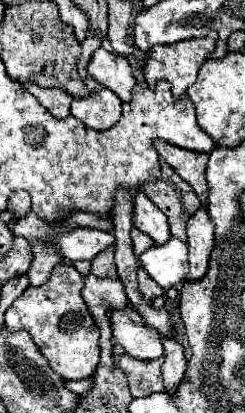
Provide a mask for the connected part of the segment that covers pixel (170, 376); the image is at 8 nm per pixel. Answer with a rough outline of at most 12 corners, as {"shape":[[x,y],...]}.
{"shape":[[167,340],[161,366],[165,392],[175,396],[187,360],[179,342]]}

